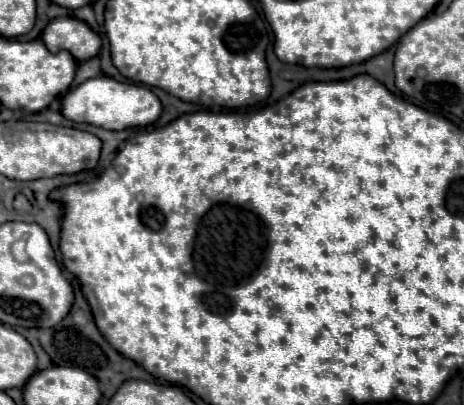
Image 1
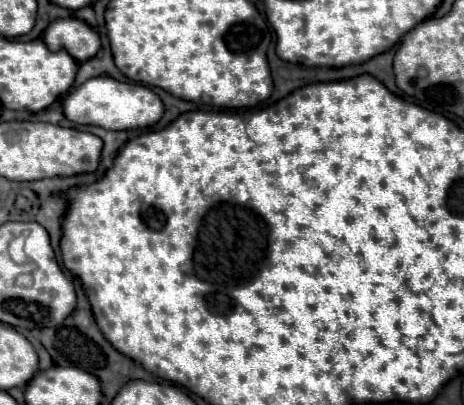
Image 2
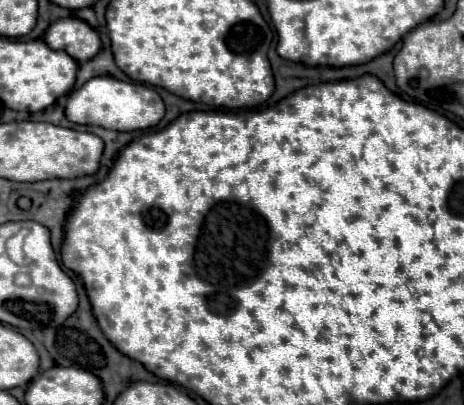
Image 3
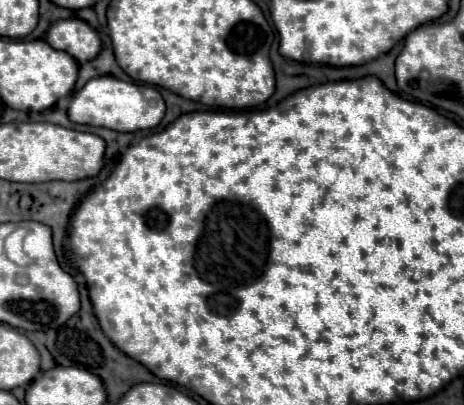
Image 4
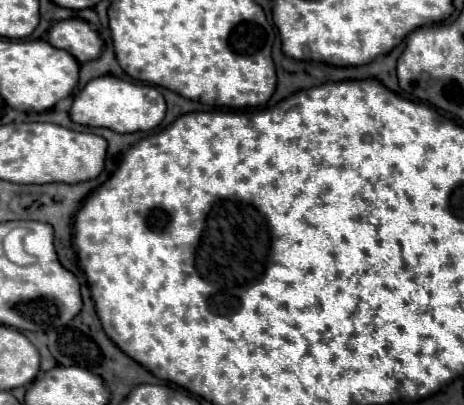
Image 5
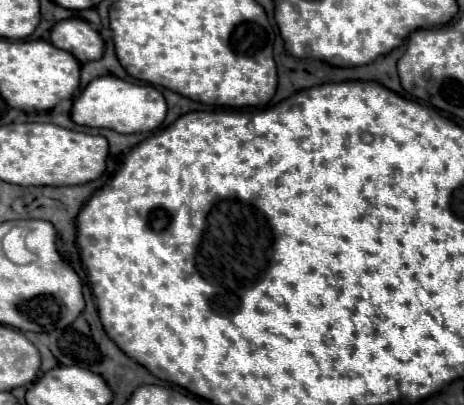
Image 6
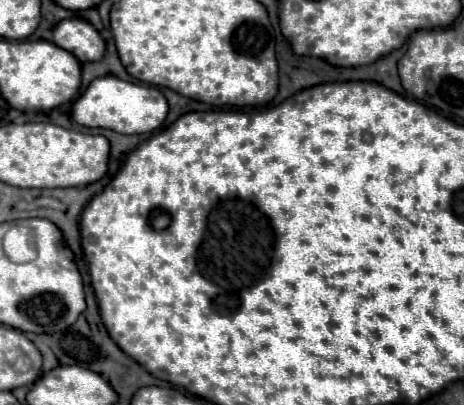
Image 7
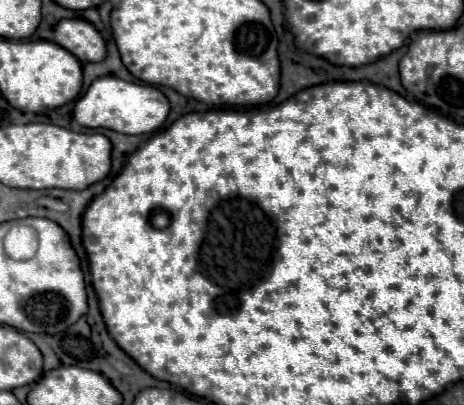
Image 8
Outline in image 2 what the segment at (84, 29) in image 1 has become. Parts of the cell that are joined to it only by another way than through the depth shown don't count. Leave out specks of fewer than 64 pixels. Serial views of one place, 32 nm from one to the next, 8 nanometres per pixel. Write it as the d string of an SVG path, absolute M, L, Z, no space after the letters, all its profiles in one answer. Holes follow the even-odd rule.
M72 16L54 20L44 32L44 42L52 52L66 50L78 62L90 60L100 50L100 36L84 20Z

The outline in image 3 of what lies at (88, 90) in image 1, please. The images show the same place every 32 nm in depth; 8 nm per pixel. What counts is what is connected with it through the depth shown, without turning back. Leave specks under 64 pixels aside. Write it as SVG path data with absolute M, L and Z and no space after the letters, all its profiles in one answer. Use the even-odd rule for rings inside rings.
M96 76L68 96L66 116L76 124L102 126L116 132L134 132L154 128L164 116L164 102L160 94L146 84L122 82L112 76Z

